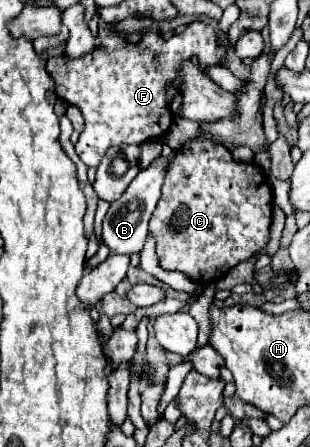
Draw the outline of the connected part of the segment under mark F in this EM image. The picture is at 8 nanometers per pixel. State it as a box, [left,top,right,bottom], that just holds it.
[47,21,225,167]

